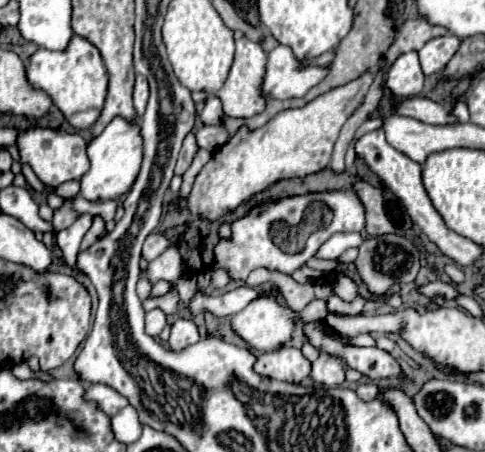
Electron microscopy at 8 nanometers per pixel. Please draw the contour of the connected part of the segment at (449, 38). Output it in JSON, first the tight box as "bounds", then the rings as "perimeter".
{"bounds":[420,35,462,75],"perimeter":[[[440,35],[436,39],[430,39],[420,49],[420,65],[424,75],[432,75],[444,69],[444,65],[454,57],[458,51],[462,39],[456,35]]]}

